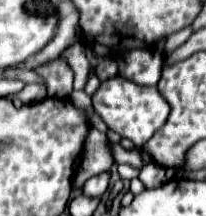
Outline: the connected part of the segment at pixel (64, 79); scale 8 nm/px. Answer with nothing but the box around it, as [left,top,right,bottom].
[35,59,73,99]

